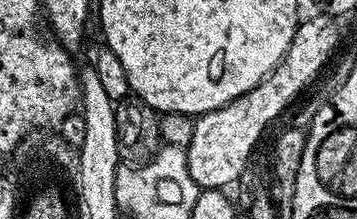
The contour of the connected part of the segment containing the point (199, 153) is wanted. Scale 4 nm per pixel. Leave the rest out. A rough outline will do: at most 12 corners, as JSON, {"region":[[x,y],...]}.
{"region":[[306,17],[253,90],[196,119],[200,189],[246,170],[263,131],[336,55],[332,17]]}

